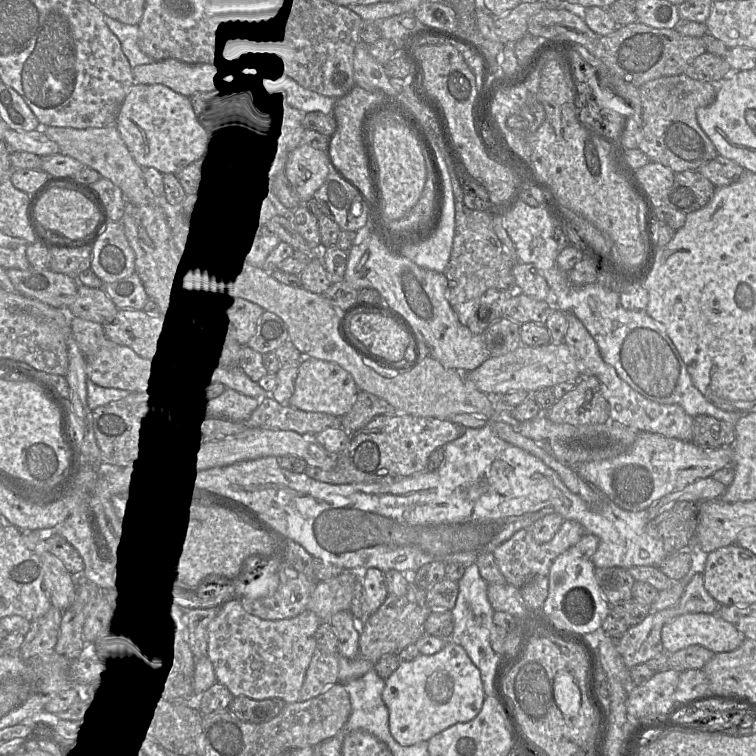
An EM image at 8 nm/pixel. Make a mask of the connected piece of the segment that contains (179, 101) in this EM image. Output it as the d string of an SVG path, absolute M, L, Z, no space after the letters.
M134 84L121 105L116 126L136 163L143 169L153 167L162 174L177 173L186 164L199 158L211 135L199 119L190 97L164 84Z

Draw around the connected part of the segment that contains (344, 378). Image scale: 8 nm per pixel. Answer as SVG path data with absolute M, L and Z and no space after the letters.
M303 357L300 360L294 392L288 405L303 411L326 413L341 418L351 410L358 391L352 375L338 364Z

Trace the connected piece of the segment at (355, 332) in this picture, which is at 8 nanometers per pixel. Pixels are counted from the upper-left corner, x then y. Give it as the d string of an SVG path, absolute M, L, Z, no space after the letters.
M359 312L351 317L349 328L352 335L373 353L393 361L404 358L409 337L391 318L378 313Z

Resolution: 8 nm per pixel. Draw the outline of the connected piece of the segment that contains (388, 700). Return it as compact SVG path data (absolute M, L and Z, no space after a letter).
M447 641L441 651L433 655L420 654L412 661L400 662L397 670L385 680L382 693L383 701L389 711L391 735L402 746L429 741L430 738L456 723L473 720L481 711L485 697L479 668L462 646L450 641Z

